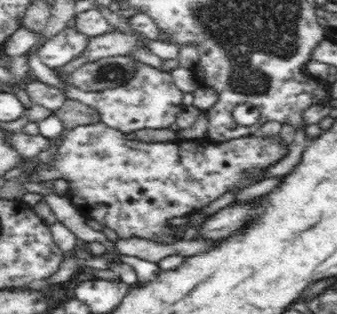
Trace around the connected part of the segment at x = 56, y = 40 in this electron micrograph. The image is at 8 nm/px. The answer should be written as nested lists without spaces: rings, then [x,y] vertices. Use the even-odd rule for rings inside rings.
[[[67,28],[39,47],[36,54],[47,67],[55,70],[80,56],[89,45],[89,39],[76,28]]]

